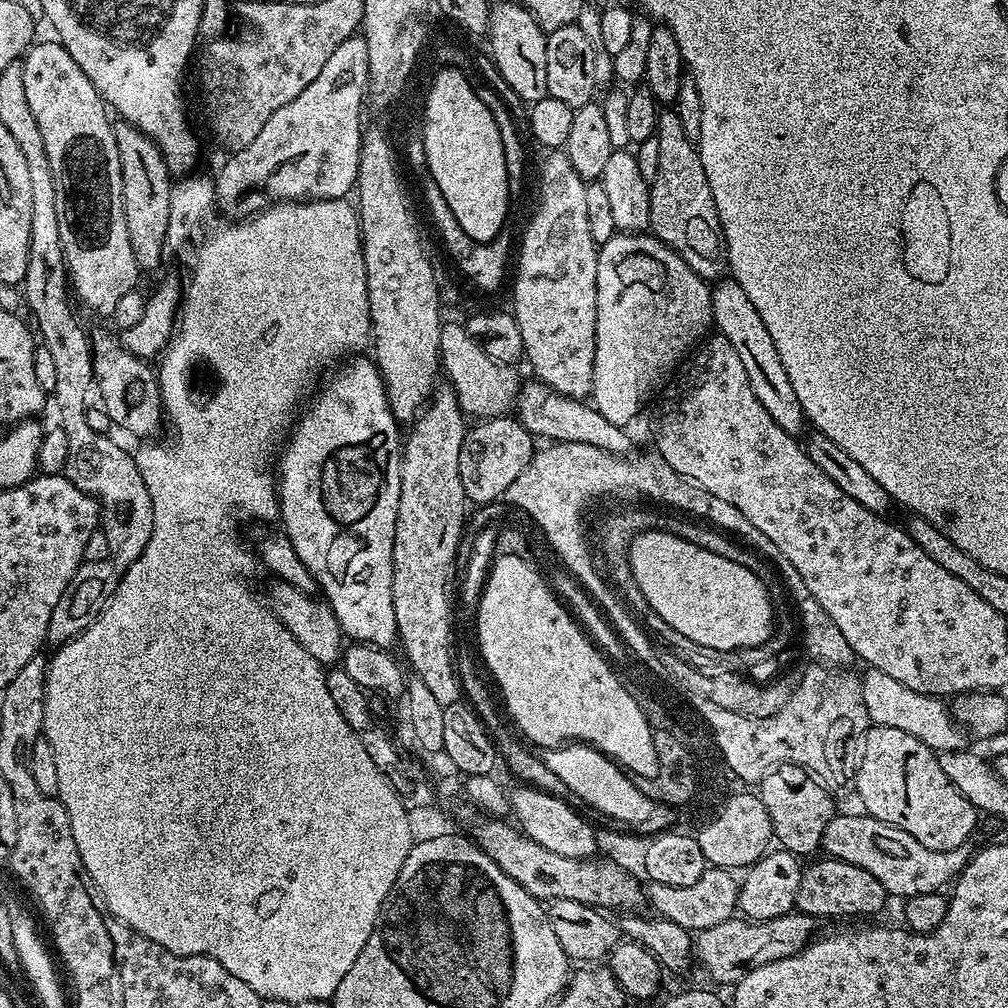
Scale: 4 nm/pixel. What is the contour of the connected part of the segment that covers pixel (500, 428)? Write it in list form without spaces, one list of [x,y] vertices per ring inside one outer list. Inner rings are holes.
[[[512,414],[484,418],[473,424],[476,425],[473,428],[471,425],[464,433],[462,454],[458,454],[458,474],[462,478],[462,490],[465,497],[471,503],[473,500],[473,505],[479,506],[499,501],[503,497],[504,491],[510,486],[510,482],[514,482],[514,478],[518,478],[518,474],[522,474],[522,470],[526,470],[526,466],[532,460],[534,437],[526,430],[526,426],[522,426],[519,419]]]

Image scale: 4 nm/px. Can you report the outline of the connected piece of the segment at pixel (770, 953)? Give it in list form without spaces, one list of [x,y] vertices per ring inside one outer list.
[[[799,910],[782,914],[782,918],[762,921],[733,918],[695,933],[694,956],[697,961],[704,963],[710,979],[735,986],[742,978],[746,978],[746,974],[750,974],[750,970],[758,970],[758,966],[766,966],[766,962],[778,962],[778,958],[790,958],[801,952],[817,935],[816,924],[817,917],[807,916]]]

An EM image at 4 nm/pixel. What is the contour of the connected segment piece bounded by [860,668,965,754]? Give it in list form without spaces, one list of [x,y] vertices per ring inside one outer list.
[[[868,668],[865,673],[860,681],[860,689],[864,695],[868,719],[873,725],[881,724],[894,730],[906,730],[906,734],[914,734],[914,738],[918,738],[937,754],[955,752],[965,747],[965,733],[953,720],[949,705],[943,699],[918,694],[918,690],[902,686],[902,682],[890,678],[890,674],[882,674],[882,670],[877,668]]]

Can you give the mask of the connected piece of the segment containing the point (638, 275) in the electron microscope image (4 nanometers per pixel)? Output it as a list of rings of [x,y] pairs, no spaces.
[[[617,231],[616,235],[610,237],[605,244],[599,245],[596,257],[598,258],[598,282],[596,283],[596,345],[594,346],[594,378],[592,379],[590,400],[598,410],[598,414],[602,414],[602,418],[606,418],[610,422],[621,426],[628,426],[628,423],[643,410],[644,403],[652,396],[652,391],[654,391],[656,387],[659,389],[661,385],[677,371],[678,362],[683,361],[685,357],[689,355],[690,350],[695,349],[697,345],[705,339],[709,329],[713,327],[712,289],[709,281],[697,274],[690,266],[686,266],[686,262],[679,254],[666,247],[658,237],[645,234],[644,232]]]

